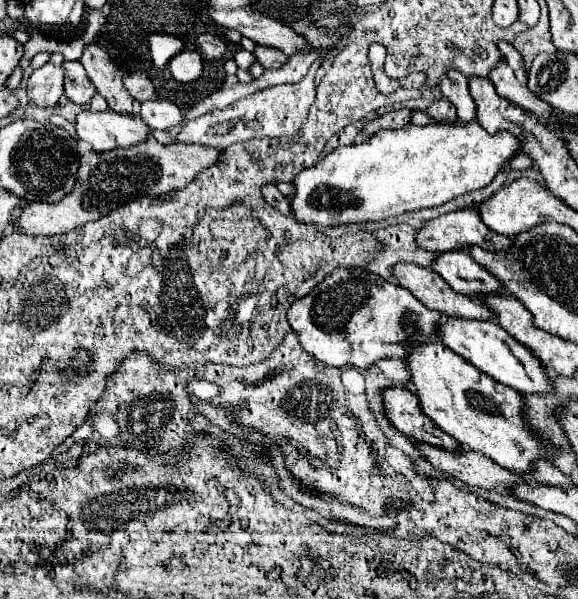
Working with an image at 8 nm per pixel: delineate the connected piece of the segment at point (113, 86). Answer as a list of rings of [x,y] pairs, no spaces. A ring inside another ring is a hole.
[[[87,46],[79,62],[85,66],[87,76],[91,78],[97,92],[107,100],[109,110],[135,114],[135,100],[131,98],[131,94],[127,94],[127,88],[121,82],[121,70],[101,46]]]

